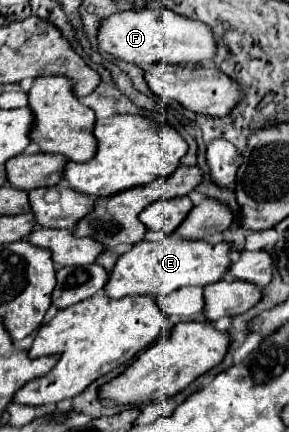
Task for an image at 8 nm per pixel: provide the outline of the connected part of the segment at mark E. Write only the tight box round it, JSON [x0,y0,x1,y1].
[104,234,232,298]

